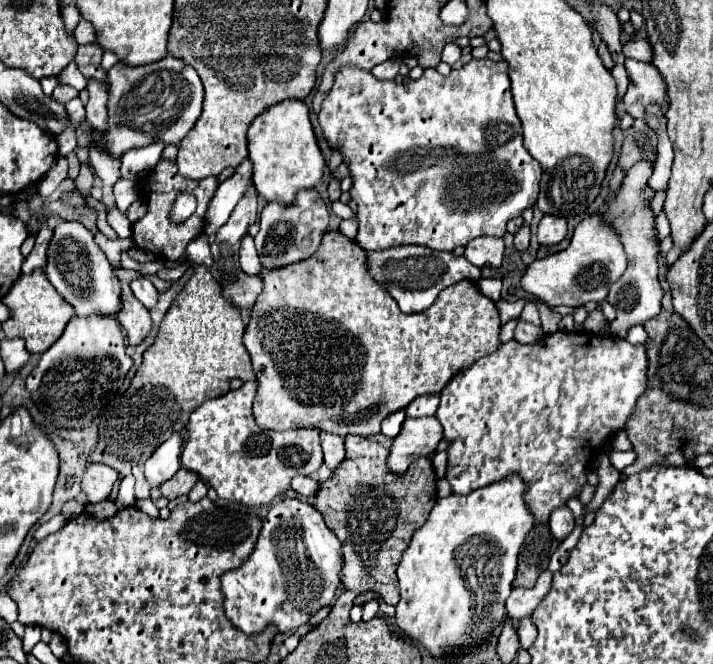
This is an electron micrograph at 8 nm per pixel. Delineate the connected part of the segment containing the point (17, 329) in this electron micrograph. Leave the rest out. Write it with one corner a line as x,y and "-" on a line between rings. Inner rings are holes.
35,269
31,275
21,275
11,291
3,297
3,303
11,309
11,319
7,319
1,329
9,339
25,339
29,353
47,351
61,337
67,321
75,315
73,307
55,291
55,287
51,287
51,283
47,283
47,275
43,275
43,269

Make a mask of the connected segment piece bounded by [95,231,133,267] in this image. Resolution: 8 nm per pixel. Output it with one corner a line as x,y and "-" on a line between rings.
101,231
95,233
95,243
101,247
101,251
105,253
105,257
109,259
109,263
113,267
121,267
119,263
119,257
121,257
121,251
127,251
133,247
133,241
131,239
107,239

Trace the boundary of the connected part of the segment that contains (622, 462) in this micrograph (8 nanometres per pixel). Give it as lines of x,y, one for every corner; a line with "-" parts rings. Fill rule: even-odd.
607,447
607,453
609,453
609,455
613,455
611,465
613,465
617,471
623,471
625,467
629,467
629,465
633,465
633,463
635,463
635,451
619,453
619,451
615,451
613,447

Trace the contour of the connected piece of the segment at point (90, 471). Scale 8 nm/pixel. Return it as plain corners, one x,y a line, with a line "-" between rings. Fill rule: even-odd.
89,463
81,477
81,491
87,497
87,503
105,501
117,481
117,473
103,463

